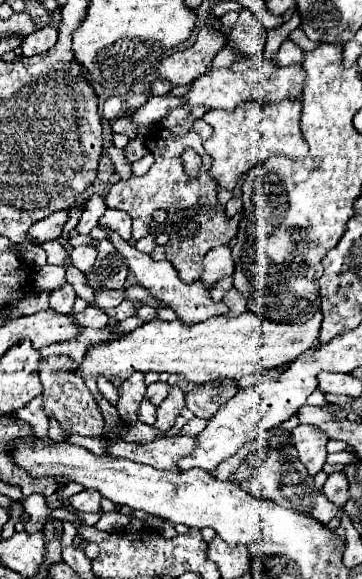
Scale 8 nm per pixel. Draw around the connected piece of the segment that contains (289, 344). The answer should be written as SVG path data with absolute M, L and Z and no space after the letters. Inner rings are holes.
M252 311L232 319L226 315L206 319L202 323L184 323L180 319L168 321L148 321L146 325L134 329L130 335L112 341L98 343L90 347L84 363L76 371L80 377L122 377L128 379L134 371L154 371L154 373L182 373L186 381L202 385L212 379L230 377L242 379L248 375L260 375L282 365L290 365L300 353L318 343L322 313L318 311L310 321L302 325L284 325L258 317Z

